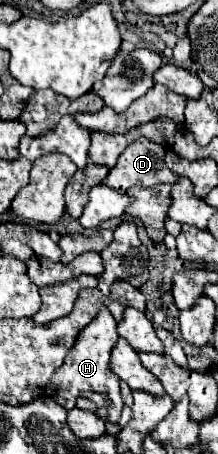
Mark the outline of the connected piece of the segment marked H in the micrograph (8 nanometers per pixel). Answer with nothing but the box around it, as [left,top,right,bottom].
[51,308,123,424]

